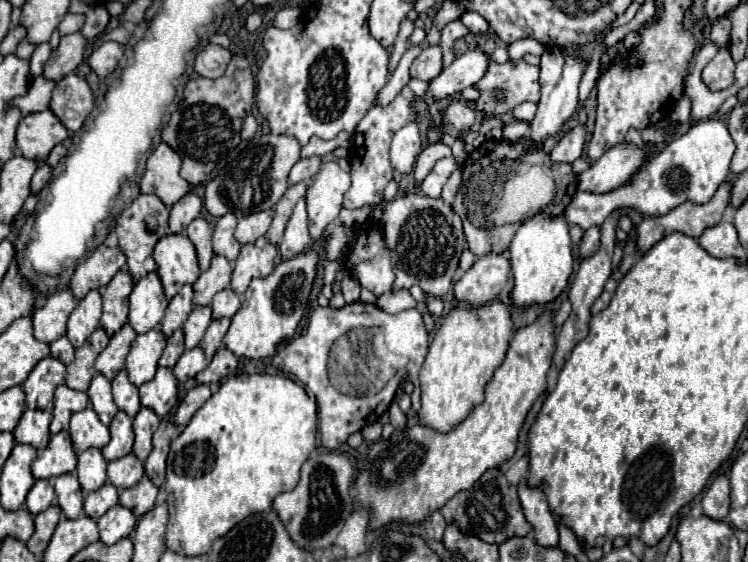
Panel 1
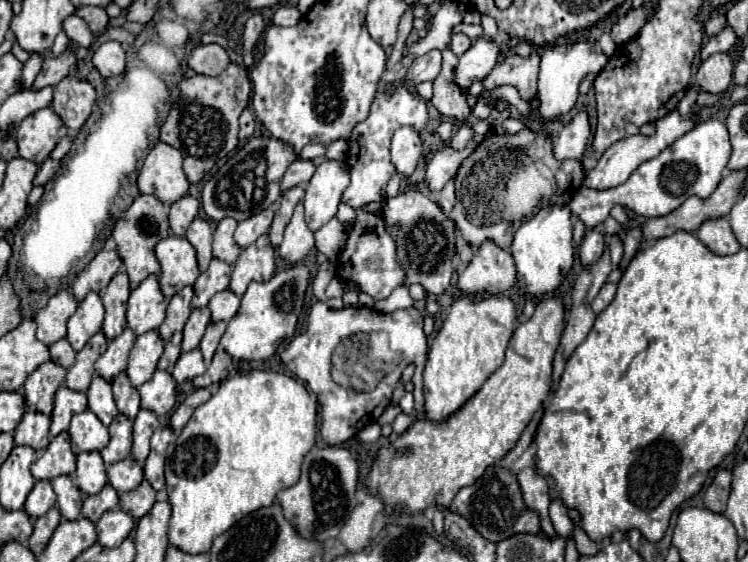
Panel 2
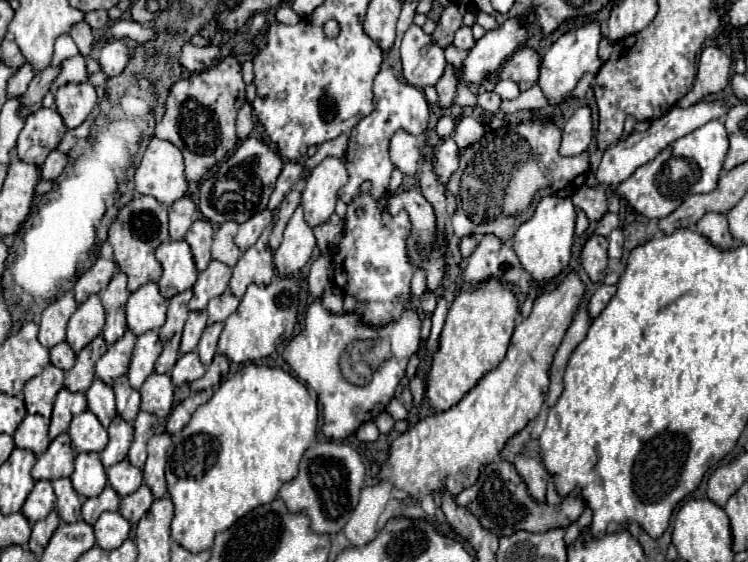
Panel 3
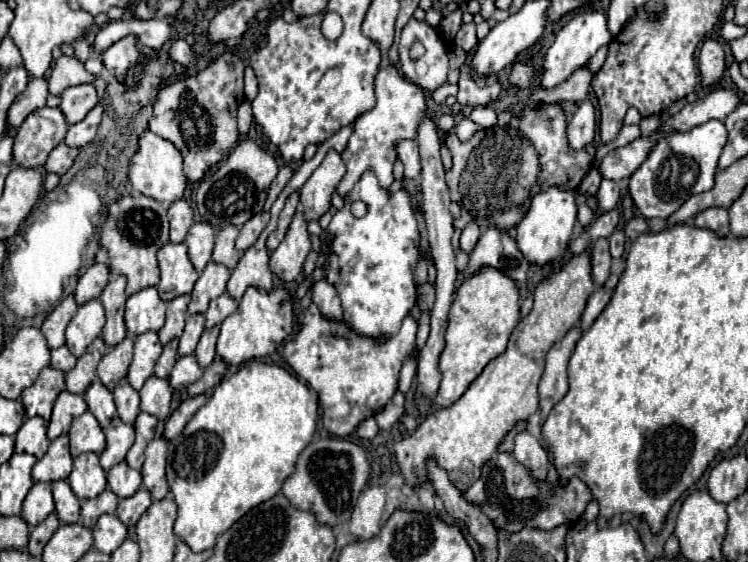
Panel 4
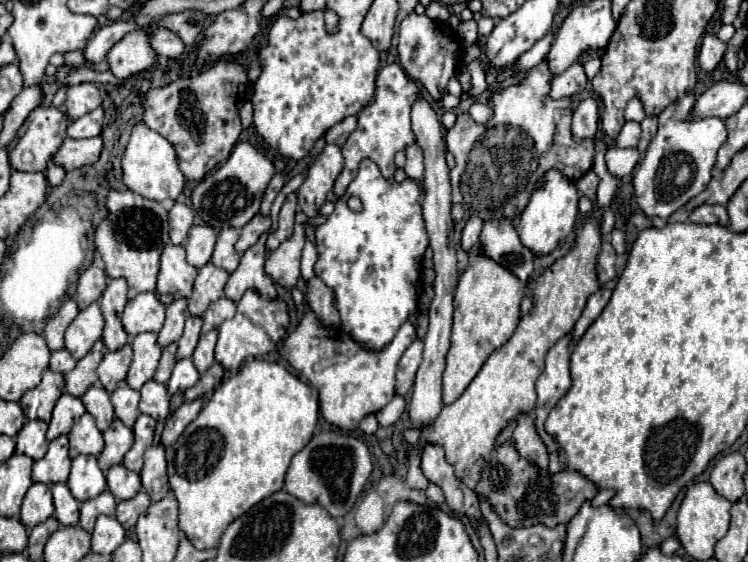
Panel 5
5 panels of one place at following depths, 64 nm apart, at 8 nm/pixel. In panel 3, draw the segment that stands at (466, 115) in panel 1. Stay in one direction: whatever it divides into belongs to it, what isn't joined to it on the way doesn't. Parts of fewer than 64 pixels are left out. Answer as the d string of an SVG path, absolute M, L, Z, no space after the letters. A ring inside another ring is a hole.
M448 66L446 72L444 72L444 76L440 78L440 82L436 84L436 90L440 94L438 106L446 108L446 106L452 104L452 100L456 96L456 84L458 84L458 72L452 66Z

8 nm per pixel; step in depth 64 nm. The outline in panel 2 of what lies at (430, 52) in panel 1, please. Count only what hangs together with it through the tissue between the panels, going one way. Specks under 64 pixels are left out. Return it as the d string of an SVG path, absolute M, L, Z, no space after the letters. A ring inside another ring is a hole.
M432 50L426 56L420 56L412 62L412 66L406 72L406 78L412 84L420 84L420 82L426 82L426 80L432 82L440 74L440 64L442 64L440 50Z

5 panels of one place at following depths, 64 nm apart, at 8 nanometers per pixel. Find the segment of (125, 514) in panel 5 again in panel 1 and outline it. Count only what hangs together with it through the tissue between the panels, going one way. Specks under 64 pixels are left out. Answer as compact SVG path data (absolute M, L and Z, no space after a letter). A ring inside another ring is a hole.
M144 476L136 486L120 490L120 504L128 510L132 510L138 518L144 516L154 508L154 500L158 494L158 488Z

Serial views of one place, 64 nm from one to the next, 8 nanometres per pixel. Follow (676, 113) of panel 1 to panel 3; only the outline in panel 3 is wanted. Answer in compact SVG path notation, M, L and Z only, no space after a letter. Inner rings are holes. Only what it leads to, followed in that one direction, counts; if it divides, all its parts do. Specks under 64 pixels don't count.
M708 44L700 54L698 74L696 74L692 90L678 102L678 106L688 108L700 102L704 96L720 92L728 84L731 72L732 61L729 56L724 54L718 46Z

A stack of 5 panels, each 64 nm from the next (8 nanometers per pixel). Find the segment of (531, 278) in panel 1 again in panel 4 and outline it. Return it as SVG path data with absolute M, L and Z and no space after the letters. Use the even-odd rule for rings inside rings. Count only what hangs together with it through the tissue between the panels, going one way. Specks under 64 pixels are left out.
M550 186L546 192L540 192L532 198L532 204L526 216L516 226L516 242L524 258L532 264L550 264L562 260L566 254L568 240L576 222L576 192L562 190L560 186Z

